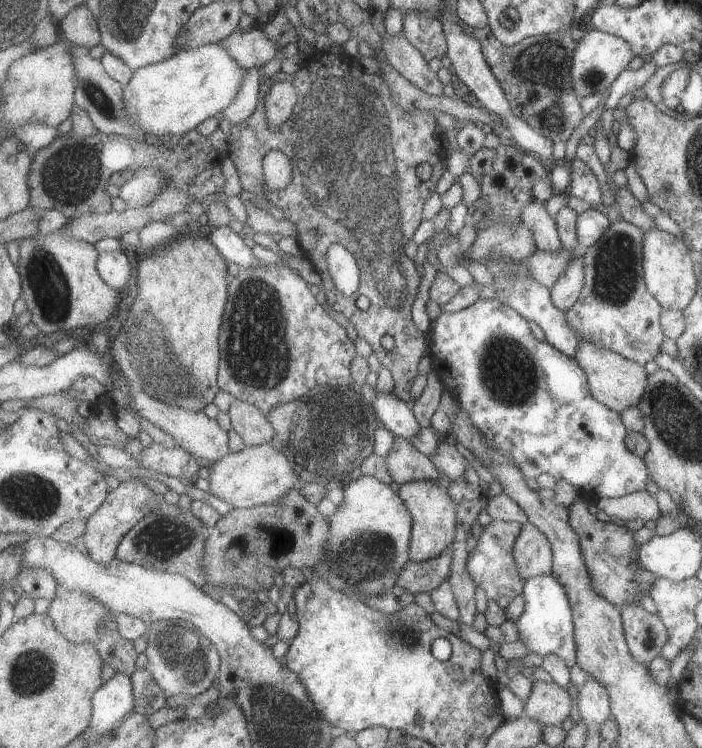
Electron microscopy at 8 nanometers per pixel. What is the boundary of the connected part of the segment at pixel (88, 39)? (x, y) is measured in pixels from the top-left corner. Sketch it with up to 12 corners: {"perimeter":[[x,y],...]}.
{"perimeter":[[85,4],[59,25],[63,37],[88,49],[102,44],[97,16]]}

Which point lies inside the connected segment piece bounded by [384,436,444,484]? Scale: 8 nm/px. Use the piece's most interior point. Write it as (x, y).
(404, 464)

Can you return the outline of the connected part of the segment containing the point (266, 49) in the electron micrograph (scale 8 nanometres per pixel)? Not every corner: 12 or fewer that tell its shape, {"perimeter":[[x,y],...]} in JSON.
{"perimeter":[[261,28],[219,42],[243,68],[261,68],[281,46]]}

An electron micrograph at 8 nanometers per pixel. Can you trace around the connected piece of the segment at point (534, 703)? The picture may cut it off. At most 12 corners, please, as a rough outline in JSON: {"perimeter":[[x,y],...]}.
{"perimeter":[[533,680],[527,718],[560,726],[571,698],[554,681]]}

